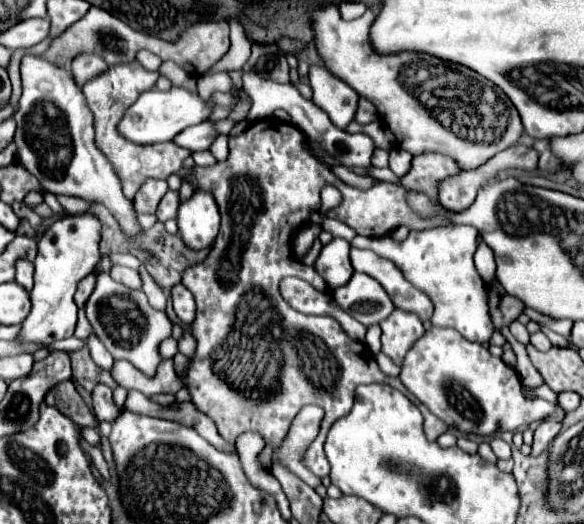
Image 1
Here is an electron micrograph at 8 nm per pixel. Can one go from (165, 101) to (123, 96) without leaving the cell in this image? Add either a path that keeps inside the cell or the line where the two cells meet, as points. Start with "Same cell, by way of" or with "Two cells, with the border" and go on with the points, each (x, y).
Two cells, with the border (155, 88), (143, 92), (137, 98), (137, 101), (126, 111), (118, 125), (122, 136)

